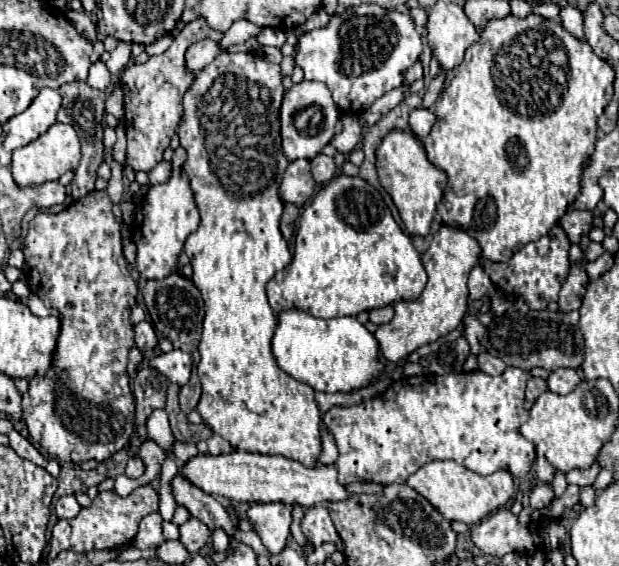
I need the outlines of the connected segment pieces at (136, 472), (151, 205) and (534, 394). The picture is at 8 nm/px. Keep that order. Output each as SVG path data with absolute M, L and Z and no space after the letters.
M138 456L130 458L130 460L128 460L128 466L126 466L126 476L128 476L128 478L140 478L142 474L144 474L144 464L142 464L142 460L140 460Z
M174 168L166 184L150 186L144 196L142 206L134 216L134 224L142 224L136 236L138 246L138 272L142 278L166 278L176 272L176 258L182 252L184 240L198 228L200 216L194 202L194 192L190 188L188 174L184 168Z
M530 378L526 386L526 400L534 402L546 390L546 382L542 378Z

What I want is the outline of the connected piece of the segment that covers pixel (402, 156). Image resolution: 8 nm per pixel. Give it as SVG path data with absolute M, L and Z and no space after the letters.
M398 128L390 130L376 150L376 170L380 184L392 196L406 230L412 236L426 236L430 232L436 206L442 200L446 188L446 174L428 162L426 150L418 136Z

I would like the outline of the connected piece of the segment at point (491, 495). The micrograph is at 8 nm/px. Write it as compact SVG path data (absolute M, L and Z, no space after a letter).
M436 460L424 464L406 480L406 484L414 488L420 496L424 496L446 520L460 520L468 526L478 524L484 516L504 506L514 494L514 482L508 470L498 470L490 476L480 476L452 460Z

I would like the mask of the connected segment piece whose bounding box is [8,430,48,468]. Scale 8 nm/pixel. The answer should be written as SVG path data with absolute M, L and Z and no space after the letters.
M12 430L10 434L8 434L8 438L10 438L10 448L20 456L20 458L26 458L26 460L30 460L30 462L34 462L36 466L42 466L42 468L46 468L46 464L48 464L48 460L26 440L26 438L22 438L16 430Z

